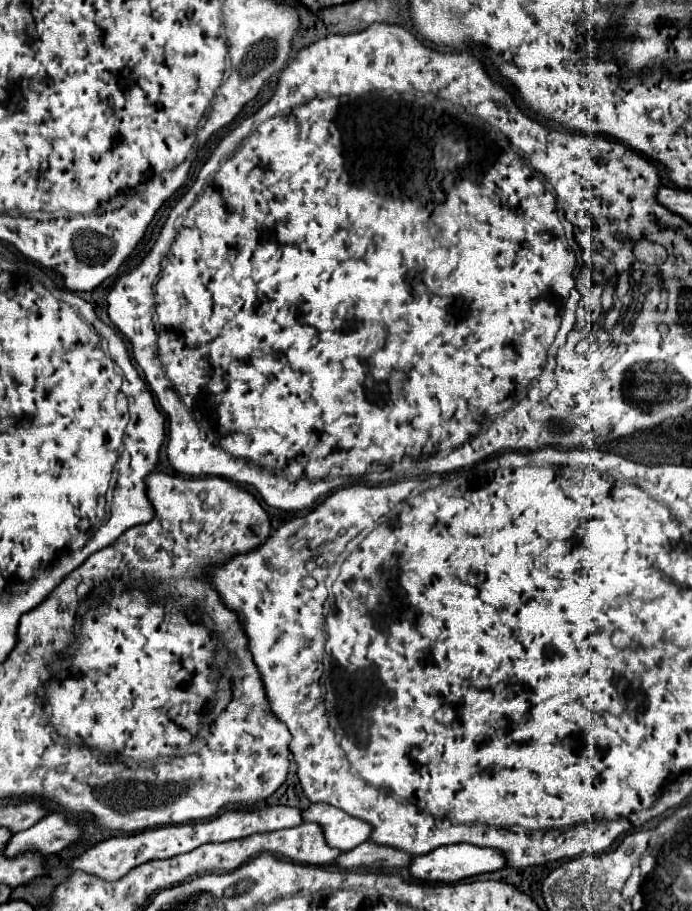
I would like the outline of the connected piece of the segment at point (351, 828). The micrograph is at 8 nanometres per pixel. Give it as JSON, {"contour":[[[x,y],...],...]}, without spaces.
{"contour":[[[313,803],[307,811],[303,811],[303,821],[319,823],[325,831],[327,843],[341,851],[351,851],[365,843],[369,831],[373,831],[361,819],[353,819],[351,815],[345,815],[345,811],[337,811],[337,807],[329,807],[327,803]]]}

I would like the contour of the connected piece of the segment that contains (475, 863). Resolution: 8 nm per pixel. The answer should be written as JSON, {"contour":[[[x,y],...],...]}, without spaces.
{"contour":[[[437,847],[411,861],[411,875],[421,881],[461,881],[505,867],[505,855],[491,847]]]}

